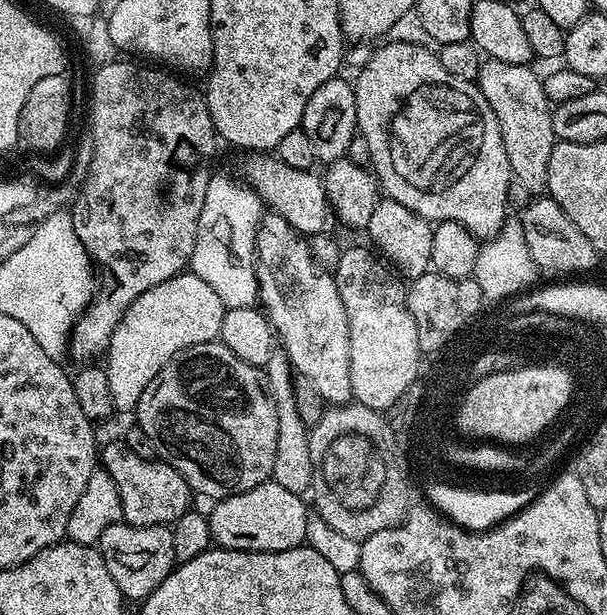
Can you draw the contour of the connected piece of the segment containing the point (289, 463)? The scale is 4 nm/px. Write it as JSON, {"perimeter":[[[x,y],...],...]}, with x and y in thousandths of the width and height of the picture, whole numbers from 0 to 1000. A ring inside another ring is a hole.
{"perimeter":[[[451,571],[443,577],[437,595],[440,633],[456,668],[456,740],[450,740],[450,766],[445,780],[453,782],[470,798],[504,803],[516,779],[516,751],[509,748],[509,693],[496,681],[486,654],[486,613],[479,587],[466,571]]]}

